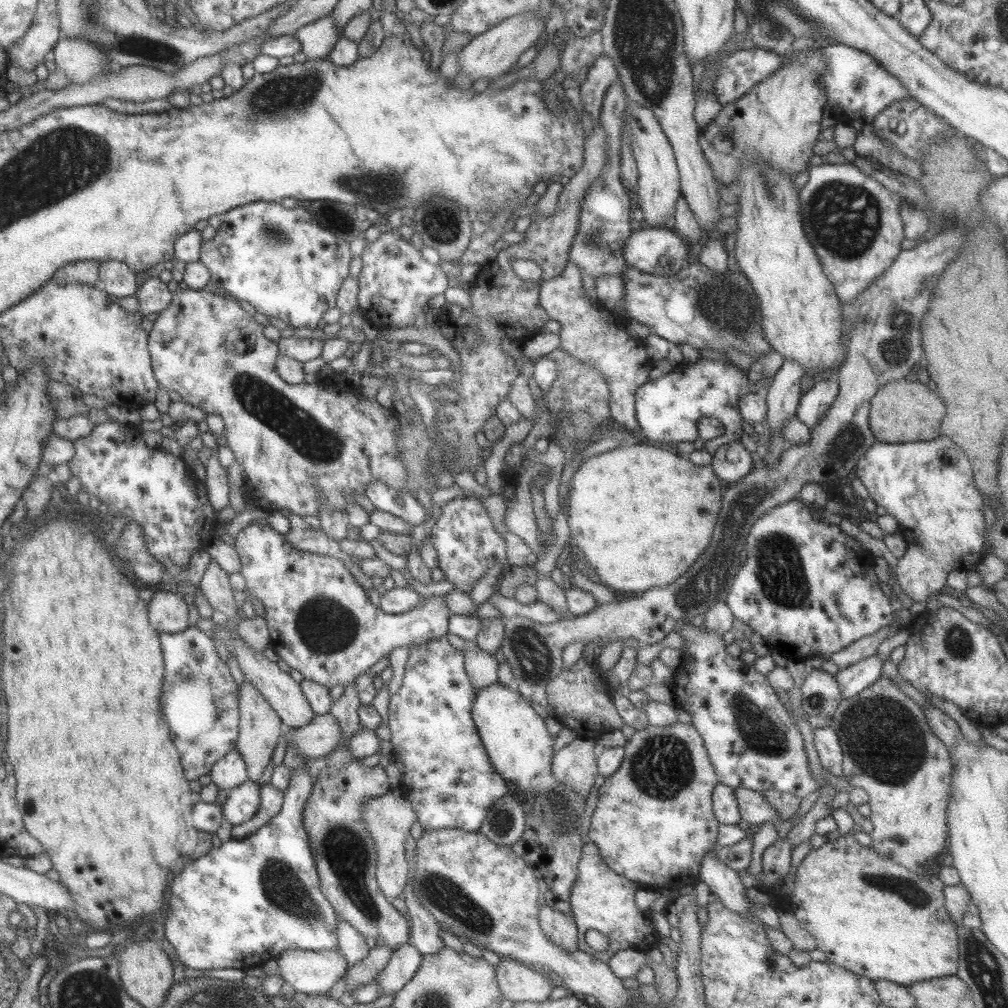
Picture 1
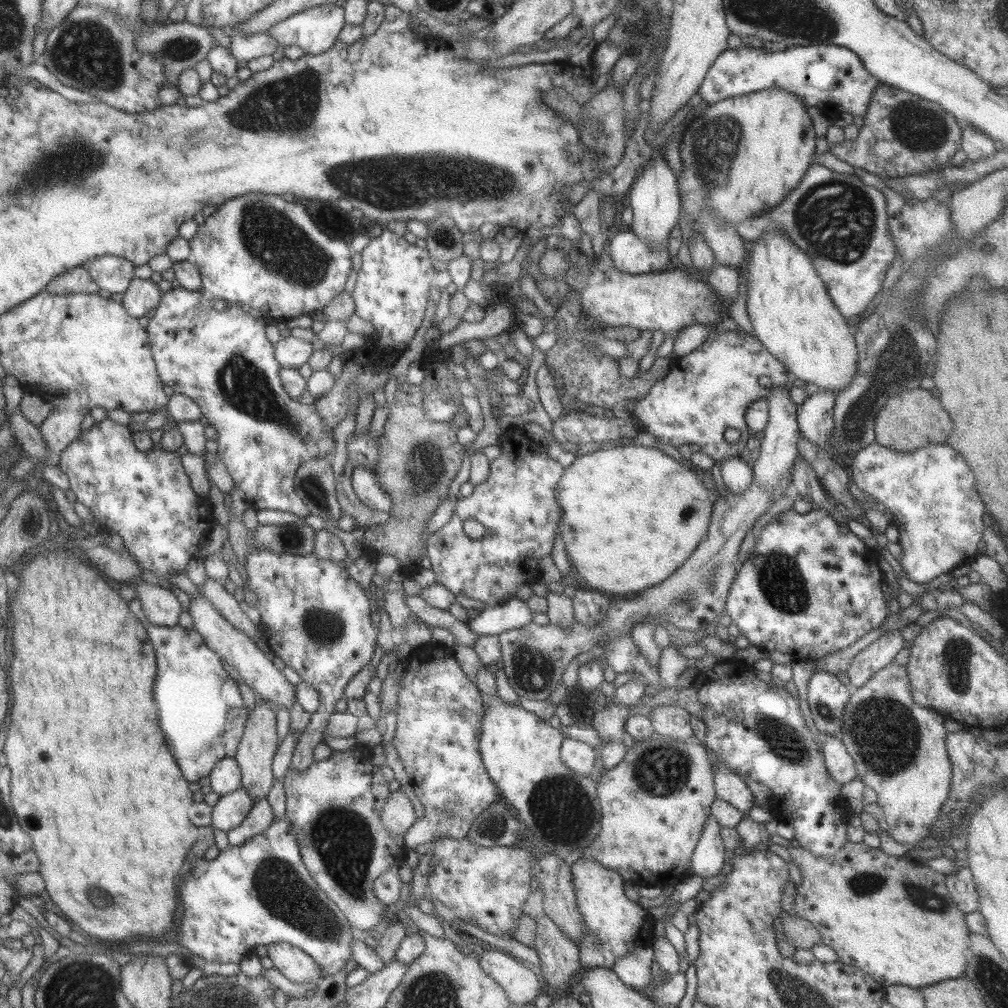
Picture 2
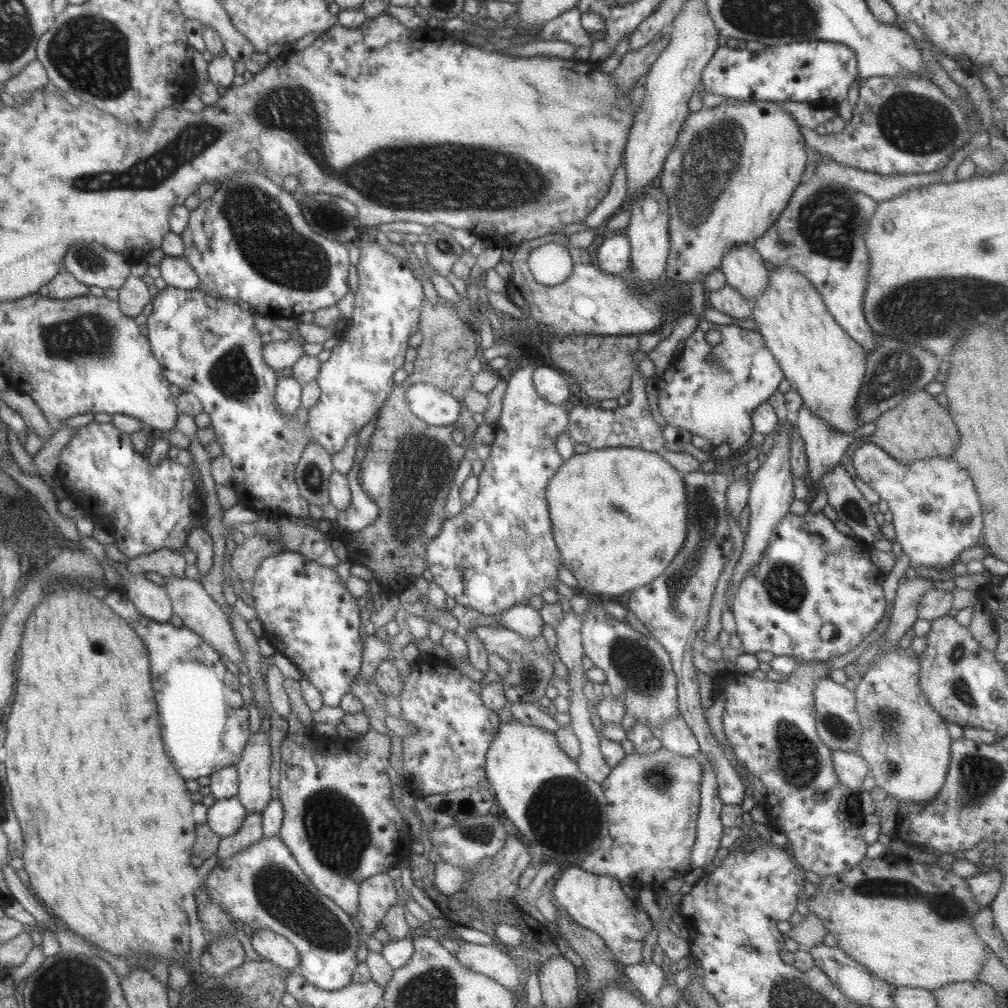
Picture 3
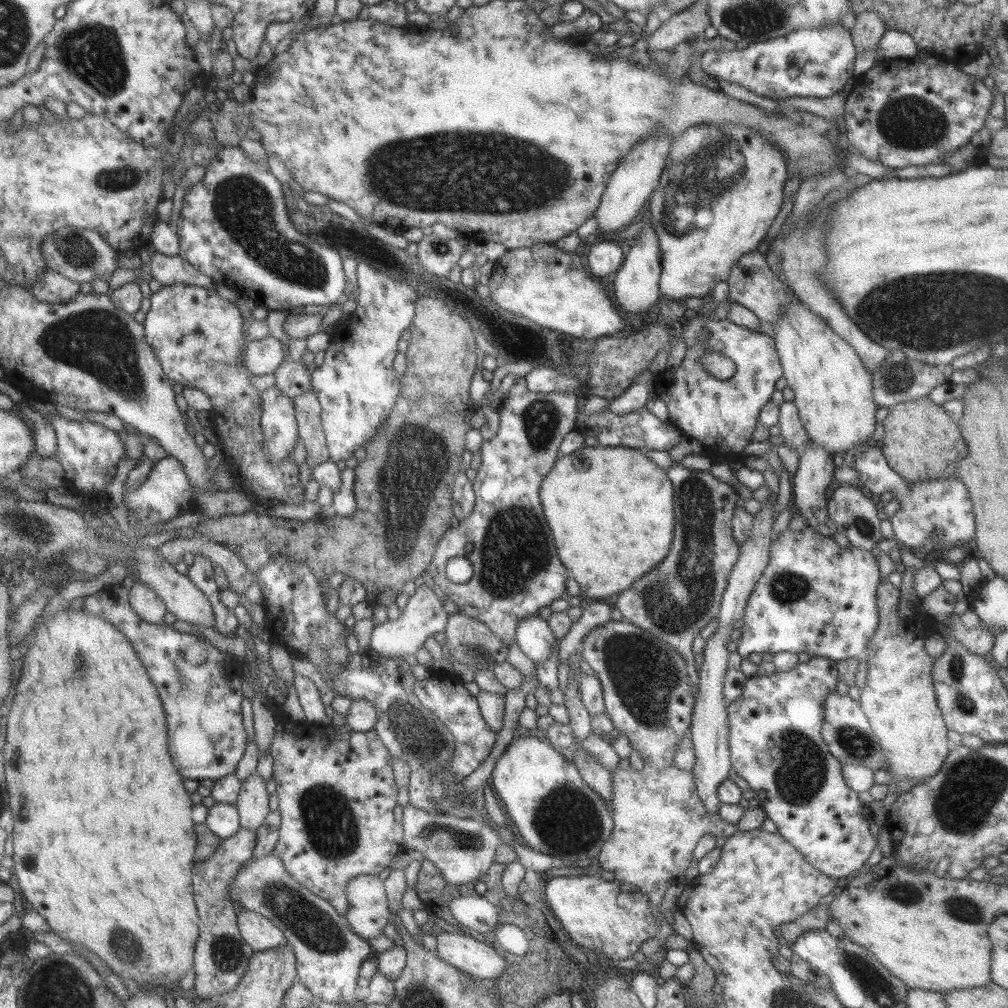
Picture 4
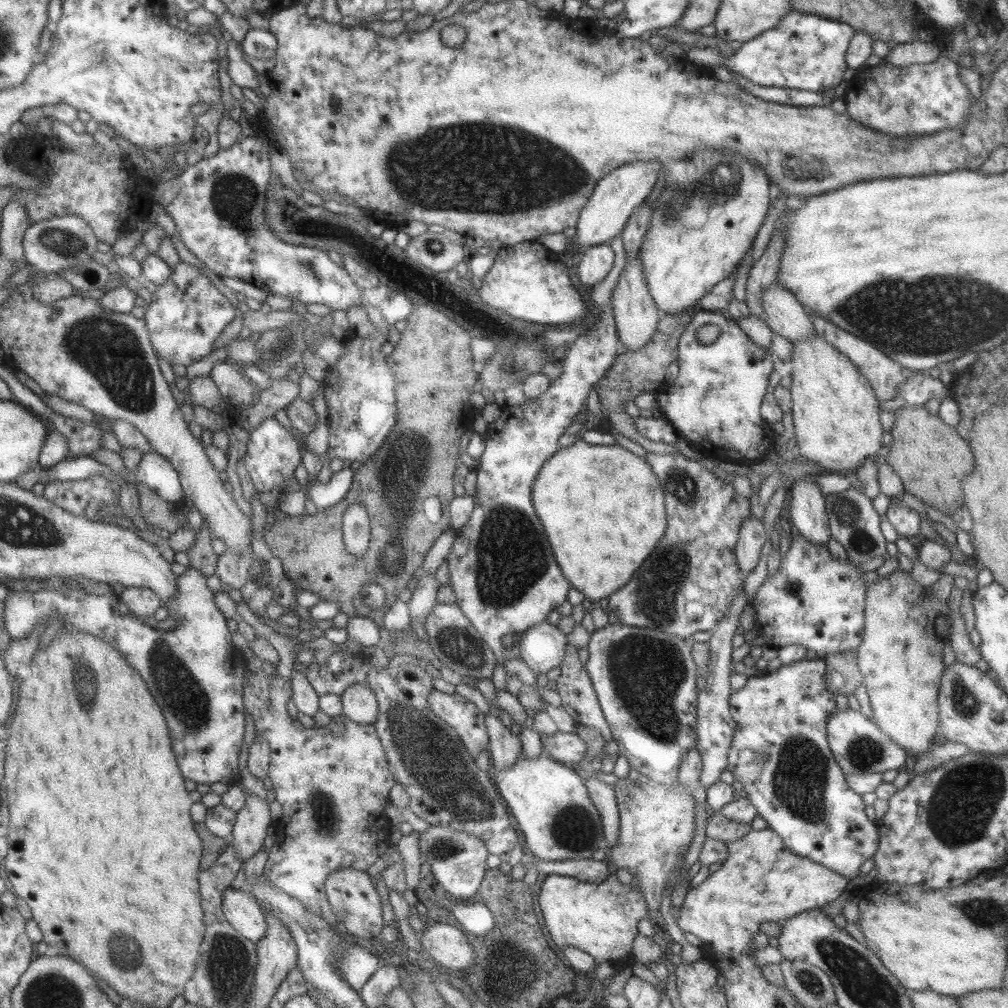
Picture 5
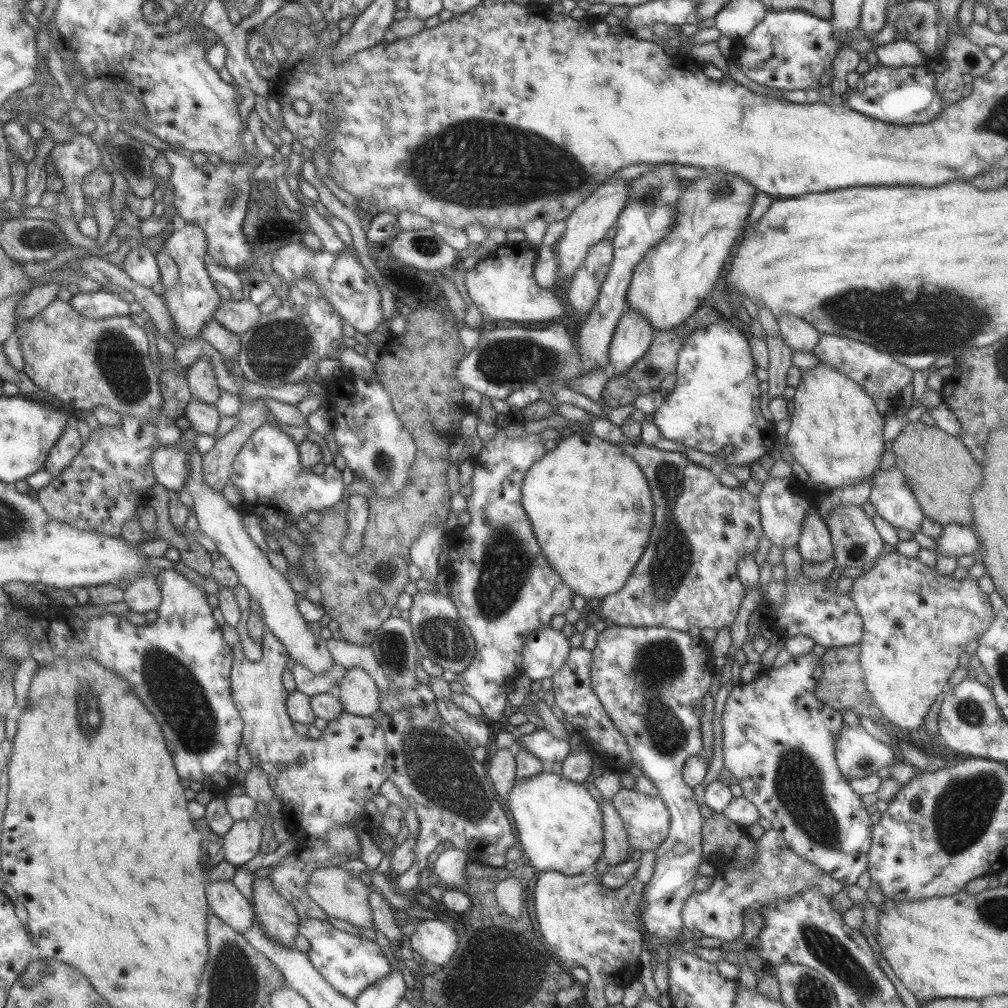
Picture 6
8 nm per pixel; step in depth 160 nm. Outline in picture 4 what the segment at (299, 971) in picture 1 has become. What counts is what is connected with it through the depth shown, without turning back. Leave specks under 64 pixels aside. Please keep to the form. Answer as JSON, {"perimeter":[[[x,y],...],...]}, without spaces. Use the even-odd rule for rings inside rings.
{"perimeter":[[[239,907],[234,913],[238,931],[253,952],[272,949],[287,943],[283,933],[259,913],[245,907]]]}

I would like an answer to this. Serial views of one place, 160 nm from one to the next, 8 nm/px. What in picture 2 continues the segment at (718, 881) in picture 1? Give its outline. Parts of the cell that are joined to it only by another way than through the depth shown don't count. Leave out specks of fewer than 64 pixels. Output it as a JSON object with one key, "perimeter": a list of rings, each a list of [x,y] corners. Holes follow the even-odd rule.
{"perimeter":[[[707,815],[707,822],[703,824],[701,832],[690,856],[690,869],[692,873],[709,878],[726,871],[727,850],[724,848],[720,831],[722,827],[717,820]]]}

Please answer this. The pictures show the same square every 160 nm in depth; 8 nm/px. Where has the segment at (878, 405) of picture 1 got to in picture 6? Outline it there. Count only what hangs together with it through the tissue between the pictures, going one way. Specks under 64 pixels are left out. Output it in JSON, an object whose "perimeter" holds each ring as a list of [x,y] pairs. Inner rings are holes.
{"perimeter":[[[916,421],[898,427],[898,435],[893,439],[891,450],[895,455],[894,465],[904,474],[923,518],[930,518],[943,526],[949,523],[971,526],[974,515],[971,495],[982,483],[984,476],[981,476],[975,459],[958,437],[933,425]]]}

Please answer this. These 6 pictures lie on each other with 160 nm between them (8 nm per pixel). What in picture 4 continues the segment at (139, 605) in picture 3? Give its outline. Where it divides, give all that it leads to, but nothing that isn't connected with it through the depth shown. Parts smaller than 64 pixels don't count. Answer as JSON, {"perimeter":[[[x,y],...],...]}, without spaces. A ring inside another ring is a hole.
{"perimeter":[[[134,584],[128,591],[129,605],[139,619],[149,624],[162,623],[167,612],[163,602],[145,585]]]}

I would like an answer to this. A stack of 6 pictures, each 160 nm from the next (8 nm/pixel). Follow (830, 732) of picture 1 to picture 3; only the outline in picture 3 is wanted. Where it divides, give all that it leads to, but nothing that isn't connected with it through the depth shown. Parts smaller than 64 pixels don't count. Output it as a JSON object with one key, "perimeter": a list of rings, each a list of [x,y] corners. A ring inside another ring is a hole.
{"perimeter":[[[832,750],[831,758],[838,781],[857,792],[863,778],[870,772],[863,757],[855,752]]]}

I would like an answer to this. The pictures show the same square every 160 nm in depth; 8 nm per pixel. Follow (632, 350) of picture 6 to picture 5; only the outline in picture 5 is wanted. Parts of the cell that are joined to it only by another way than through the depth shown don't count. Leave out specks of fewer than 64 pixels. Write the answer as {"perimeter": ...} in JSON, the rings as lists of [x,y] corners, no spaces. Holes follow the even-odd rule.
{"perimeter":[[[636,256],[631,262],[627,262],[618,276],[617,284],[612,289],[610,304],[613,309],[616,335],[625,350],[639,350],[649,342],[656,331],[658,320],[662,313],[652,301],[651,295],[645,286],[642,276],[640,258]]]}

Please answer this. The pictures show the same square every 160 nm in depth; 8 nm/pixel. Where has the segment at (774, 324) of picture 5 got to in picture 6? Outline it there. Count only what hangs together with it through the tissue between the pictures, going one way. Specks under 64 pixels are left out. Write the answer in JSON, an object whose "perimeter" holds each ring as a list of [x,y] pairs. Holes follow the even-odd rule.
{"perimeter":[[[782,314],[778,320],[781,340],[795,352],[812,352],[820,334],[808,322],[790,314]]]}

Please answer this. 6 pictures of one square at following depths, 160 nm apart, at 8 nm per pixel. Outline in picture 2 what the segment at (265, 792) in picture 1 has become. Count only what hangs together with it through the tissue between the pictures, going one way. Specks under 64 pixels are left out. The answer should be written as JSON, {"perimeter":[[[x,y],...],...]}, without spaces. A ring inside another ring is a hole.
{"perimeter":[[[265,798],[254,802],[242,822],[226,834],[228,844],[237,846],[245,840],[261,835],[273,823],[272,810]]]}

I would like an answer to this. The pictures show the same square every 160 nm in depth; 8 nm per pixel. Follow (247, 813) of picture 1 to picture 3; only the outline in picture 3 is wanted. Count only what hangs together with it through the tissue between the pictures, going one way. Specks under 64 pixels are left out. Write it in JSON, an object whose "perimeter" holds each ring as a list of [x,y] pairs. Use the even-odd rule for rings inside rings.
{"perimeter":[[[236,796],[215,800],[208,807],[206,824],[220,838],[232,837],[246,817],[245,809]]]}

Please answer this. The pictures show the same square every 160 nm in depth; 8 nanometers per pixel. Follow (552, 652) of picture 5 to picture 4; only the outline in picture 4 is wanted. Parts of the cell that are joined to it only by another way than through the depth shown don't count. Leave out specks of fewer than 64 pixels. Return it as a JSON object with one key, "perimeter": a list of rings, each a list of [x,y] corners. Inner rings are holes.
{"perimeter":[[[539,616],[527,617],[515,626],[515,642],[520,651],[535,664],[547,660],[551,656],[555,635],[549,629],[546,621]]]}

